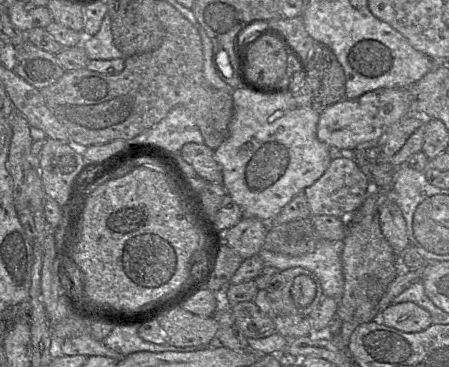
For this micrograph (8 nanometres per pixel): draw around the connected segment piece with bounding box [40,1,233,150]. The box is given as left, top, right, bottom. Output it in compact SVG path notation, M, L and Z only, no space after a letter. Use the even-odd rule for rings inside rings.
M156 1L155 7L156 15L165 30L159 48L126 58L125 68L120 74L106 75L87 68L65 71L57 82L40 90L48 108L66 127L69 143L88 147L114 140L130 140L161 121L175 106L184 106L191 112L205 145L212 150L216 150L228 136L233 114L232 96L206 81L203 74L202 40L198 30L166 1Z

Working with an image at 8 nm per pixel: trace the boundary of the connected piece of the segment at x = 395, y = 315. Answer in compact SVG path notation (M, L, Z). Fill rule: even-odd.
M414 302L392 303L373 321L405 333L421 332L432 325L430 313Z

